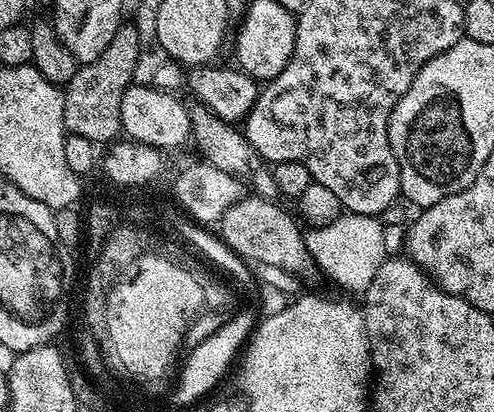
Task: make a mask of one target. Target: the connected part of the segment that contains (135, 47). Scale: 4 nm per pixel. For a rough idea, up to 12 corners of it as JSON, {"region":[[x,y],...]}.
{"region":[[126,21],[64,87],[64,125],[91,145],[123,134],[120,101],[144,44]]}

